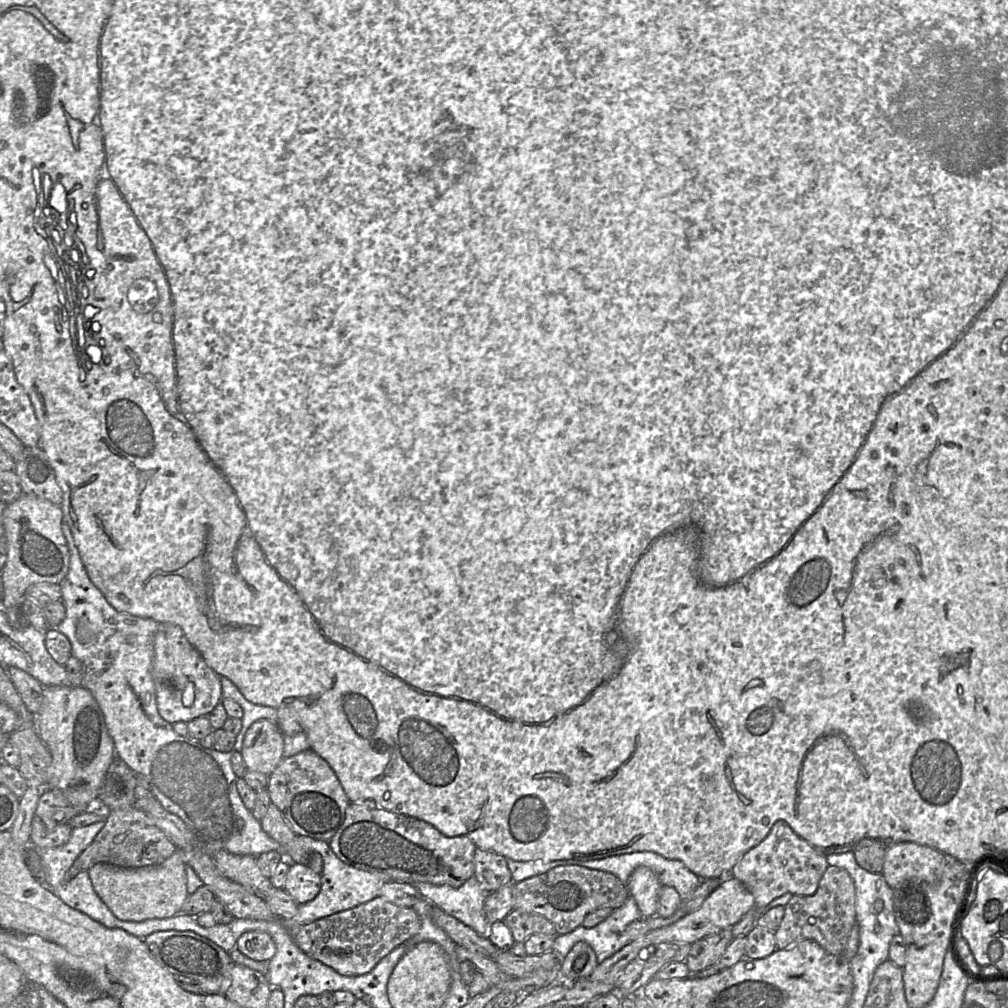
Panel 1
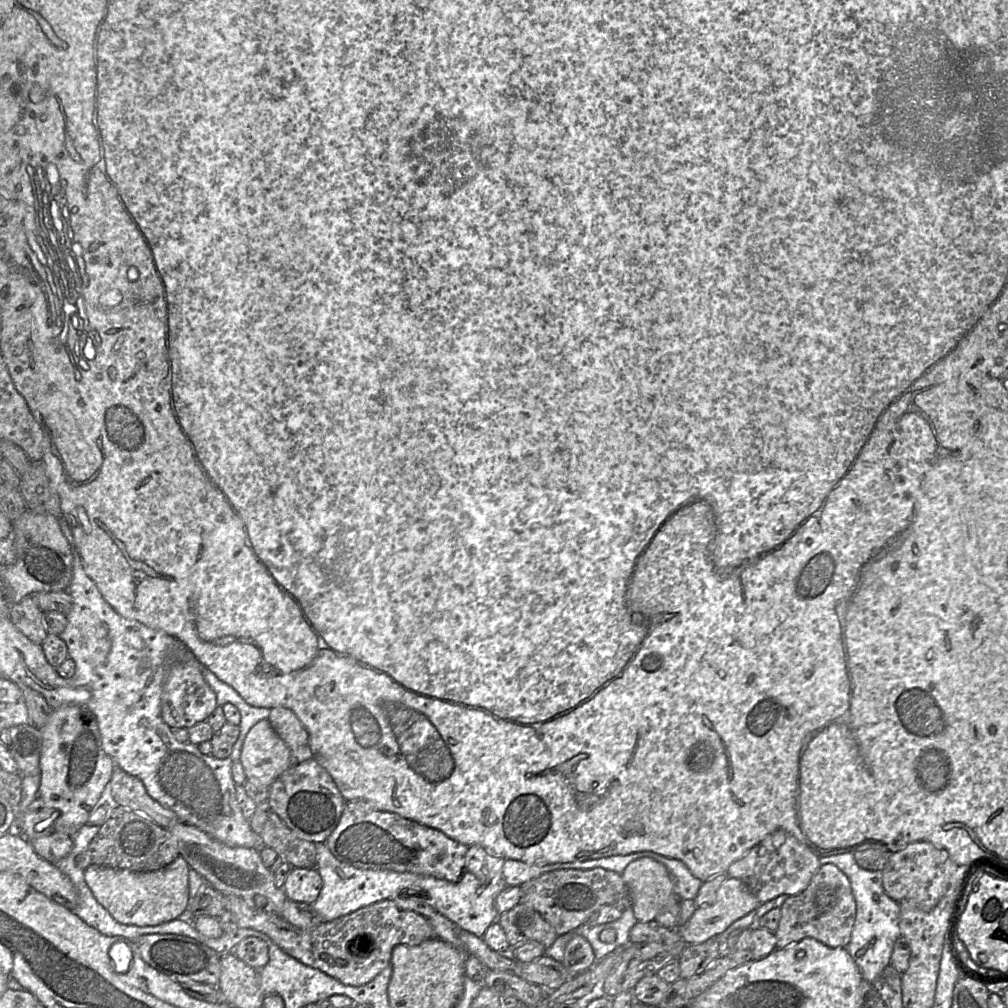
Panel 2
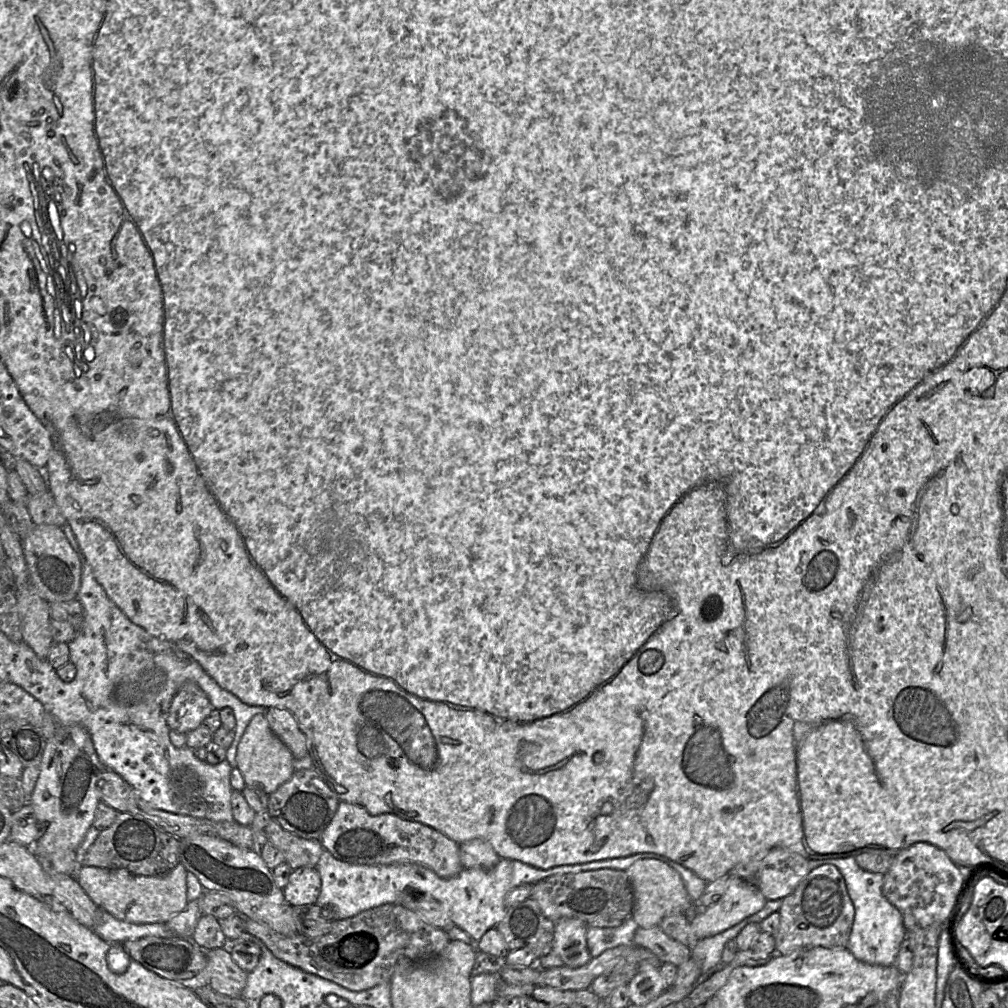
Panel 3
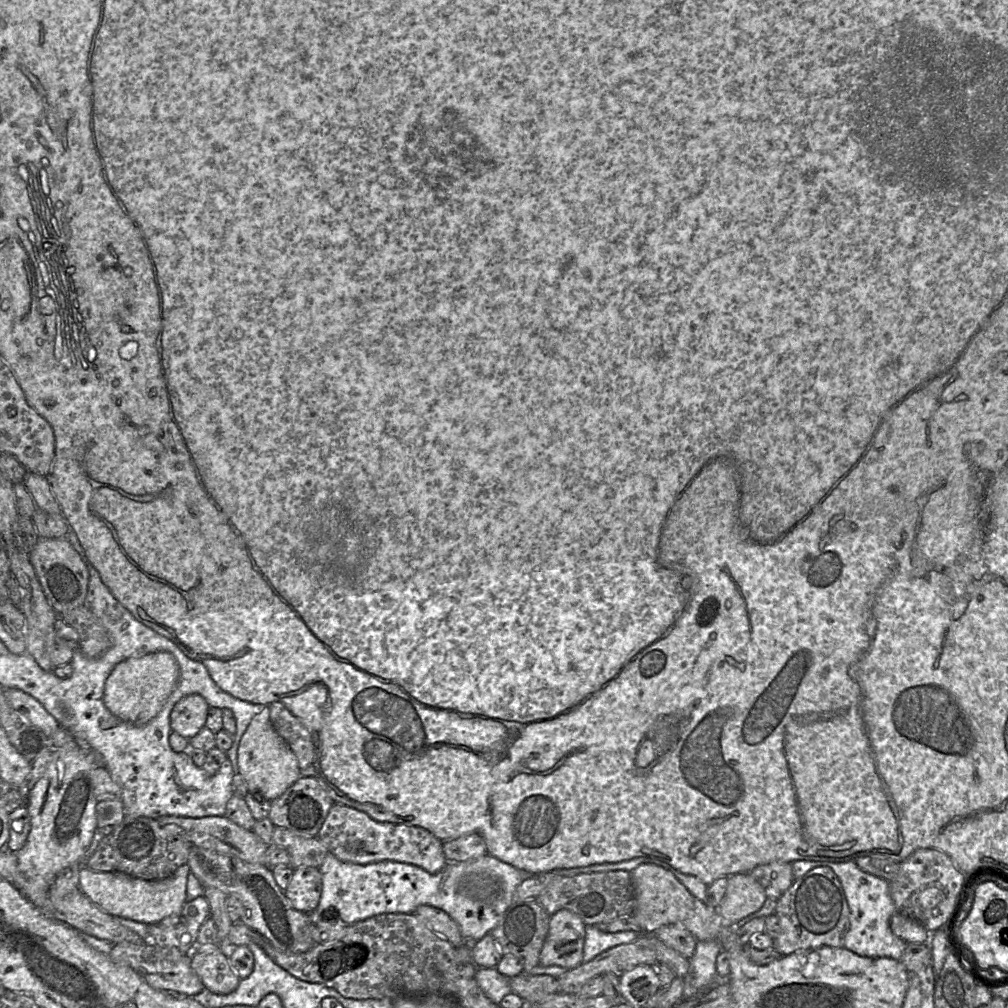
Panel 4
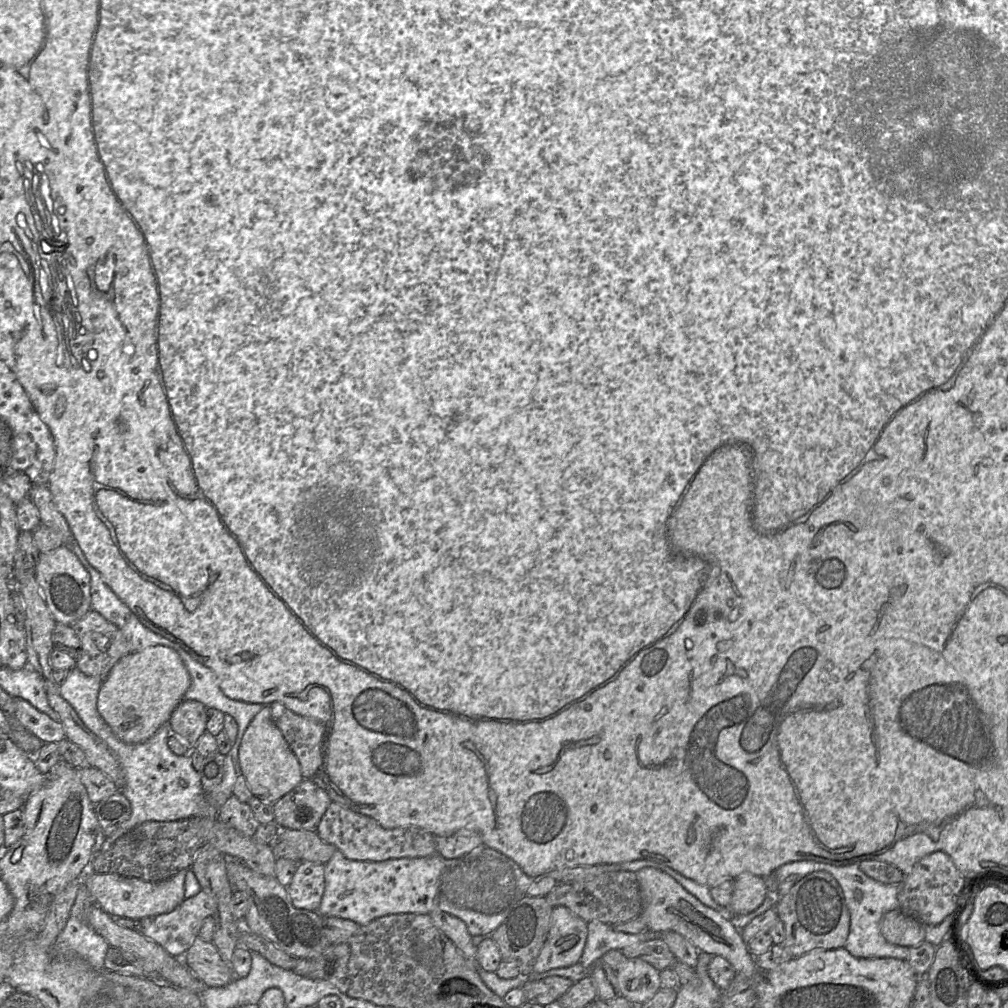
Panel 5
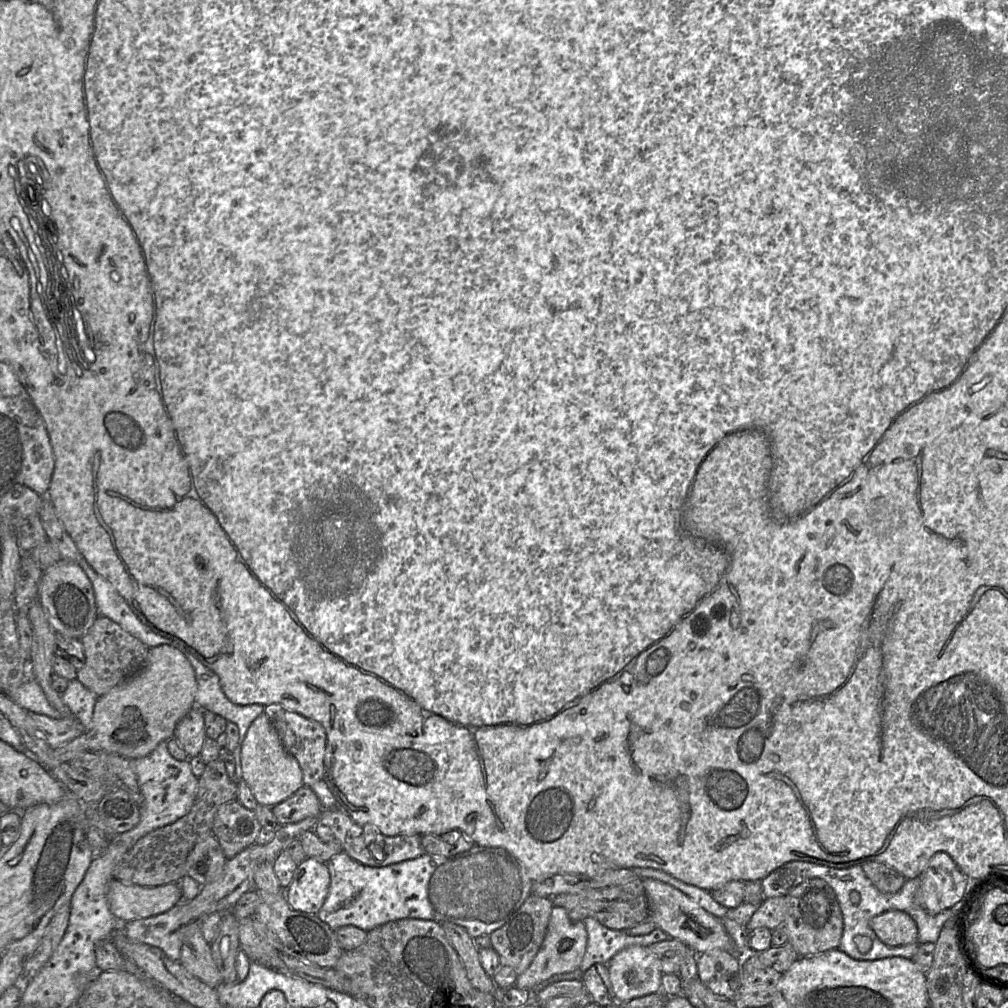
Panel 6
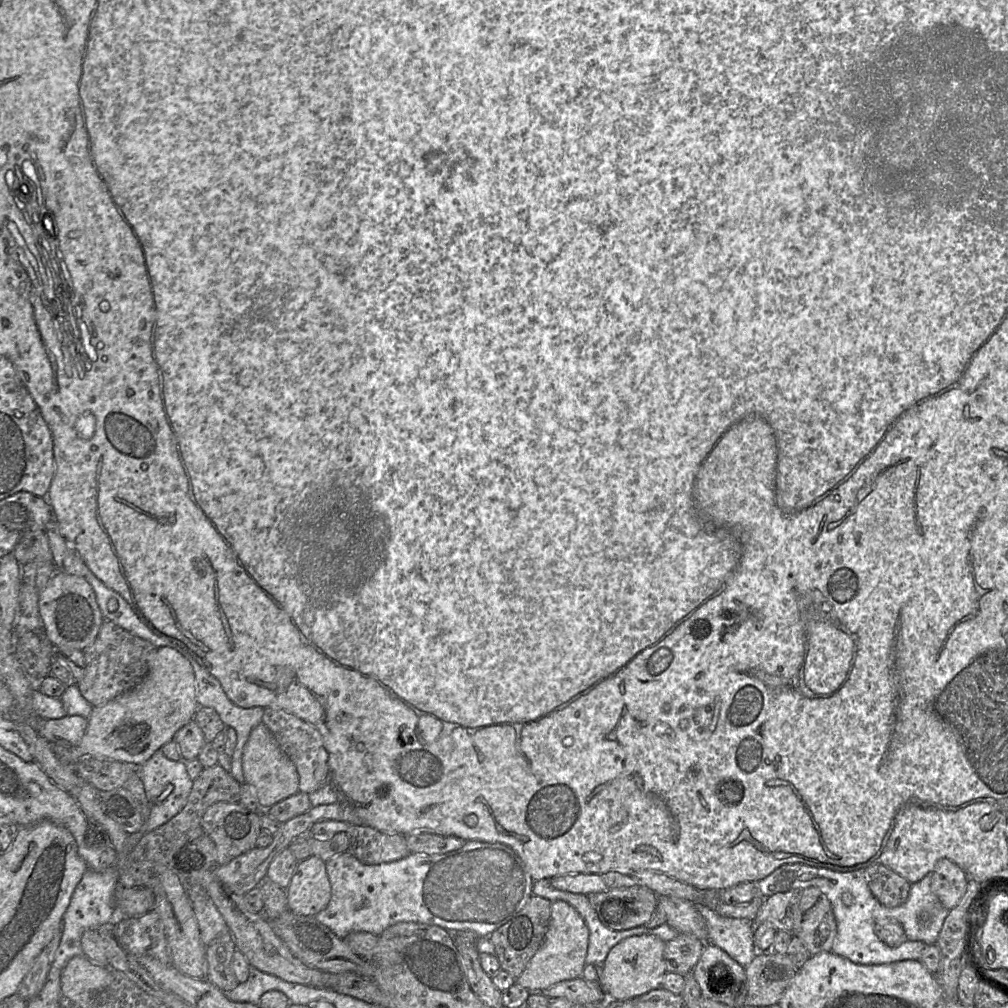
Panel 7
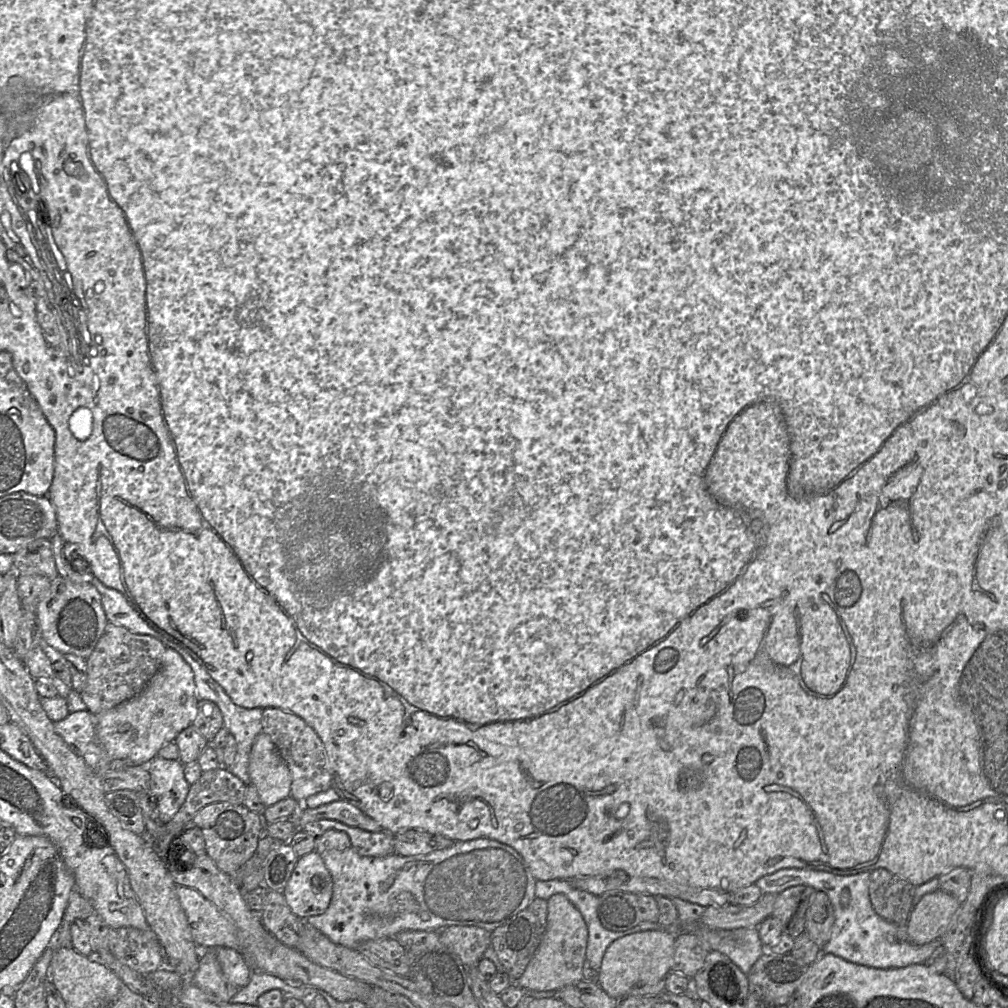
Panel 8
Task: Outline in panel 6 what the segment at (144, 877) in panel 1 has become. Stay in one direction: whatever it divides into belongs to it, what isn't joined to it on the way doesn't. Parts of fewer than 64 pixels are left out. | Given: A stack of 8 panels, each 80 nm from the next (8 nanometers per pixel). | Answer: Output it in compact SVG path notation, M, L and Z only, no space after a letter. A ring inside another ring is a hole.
M112 879L107 900L115 920L129 922L164 913L182 900L180 882L144 887Z

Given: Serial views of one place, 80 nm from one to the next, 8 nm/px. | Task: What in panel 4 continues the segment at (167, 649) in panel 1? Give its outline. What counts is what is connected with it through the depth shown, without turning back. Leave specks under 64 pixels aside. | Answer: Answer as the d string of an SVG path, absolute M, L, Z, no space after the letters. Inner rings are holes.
M186 695L171 710L171 731L190 740L205 727L209 707L201 695Z

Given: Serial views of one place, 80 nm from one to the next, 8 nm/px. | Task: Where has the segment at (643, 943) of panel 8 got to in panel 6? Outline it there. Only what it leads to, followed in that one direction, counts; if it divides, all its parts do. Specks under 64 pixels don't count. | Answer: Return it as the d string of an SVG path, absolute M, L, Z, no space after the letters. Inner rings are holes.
M633 945L620 950L607 967L616 1002L661 991L663 972L648 946Z

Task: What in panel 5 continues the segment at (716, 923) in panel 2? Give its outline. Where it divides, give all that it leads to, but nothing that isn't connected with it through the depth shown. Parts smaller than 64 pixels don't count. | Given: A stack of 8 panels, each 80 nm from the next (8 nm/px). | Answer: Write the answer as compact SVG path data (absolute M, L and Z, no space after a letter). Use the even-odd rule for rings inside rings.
M744 872L733 880L733 893L728 911L733 915L745 915L756 910L767 895L765 880Z

